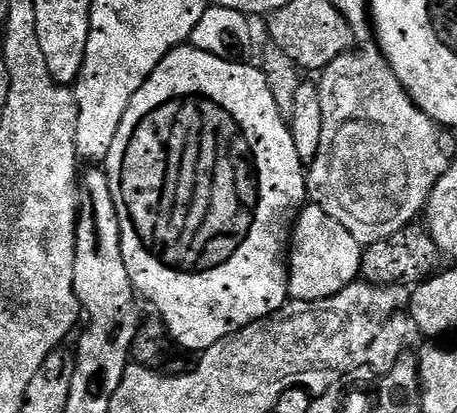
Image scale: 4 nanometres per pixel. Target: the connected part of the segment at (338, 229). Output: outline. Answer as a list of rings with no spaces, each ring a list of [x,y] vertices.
[[[306,204],[293,227],[289,262],[289,296],[293,301],[322,301],[342,293],[361,277],[363,246],[343,227],[335,223],[327,211],[317,205]]]

